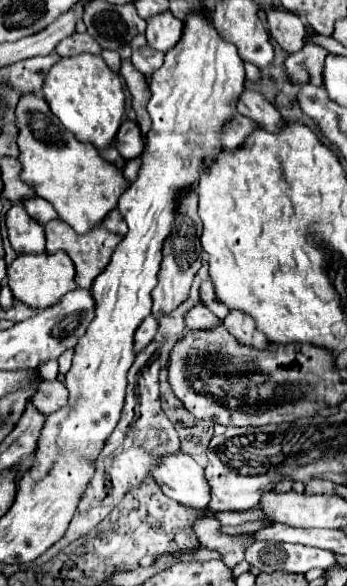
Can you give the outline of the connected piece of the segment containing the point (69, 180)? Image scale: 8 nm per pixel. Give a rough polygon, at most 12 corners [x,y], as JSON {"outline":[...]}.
{"outline":[[43,97],[17,109],[21,181],[77,233],[129,185]]}

